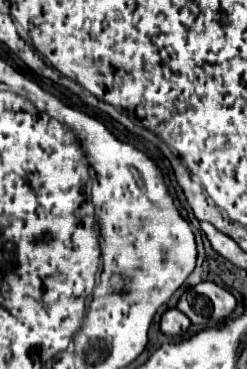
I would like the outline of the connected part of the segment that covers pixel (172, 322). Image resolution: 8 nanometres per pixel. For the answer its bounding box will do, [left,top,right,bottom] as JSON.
[160,308,190,336]

